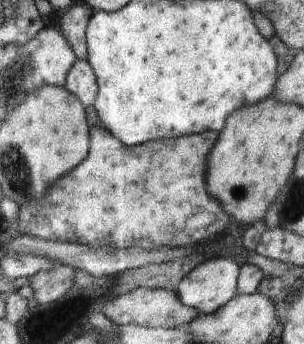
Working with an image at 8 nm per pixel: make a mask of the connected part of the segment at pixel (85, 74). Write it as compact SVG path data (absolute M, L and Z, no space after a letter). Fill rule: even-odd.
M77 59L66 76L64 88L73 93L81 104L92 106L97 98L96 78L87 60Z

